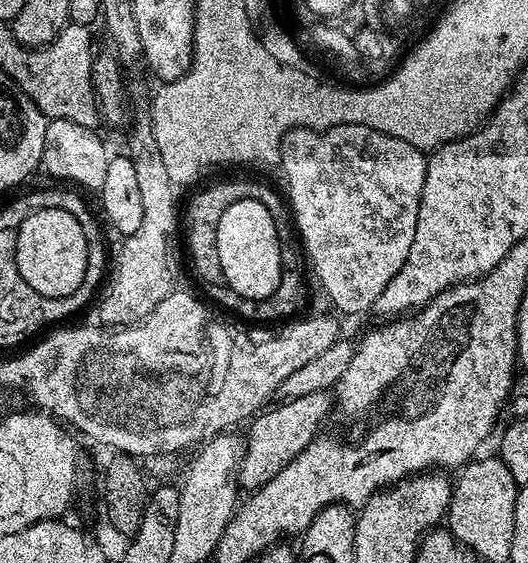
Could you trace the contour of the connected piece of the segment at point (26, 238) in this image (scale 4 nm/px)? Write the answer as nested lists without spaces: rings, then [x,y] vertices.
[[[46,209],[29,215],[17,227],[17,271],[33,291],[50,297],[68,297],[87,278],[87,240],[81,223],[69,211]]]

